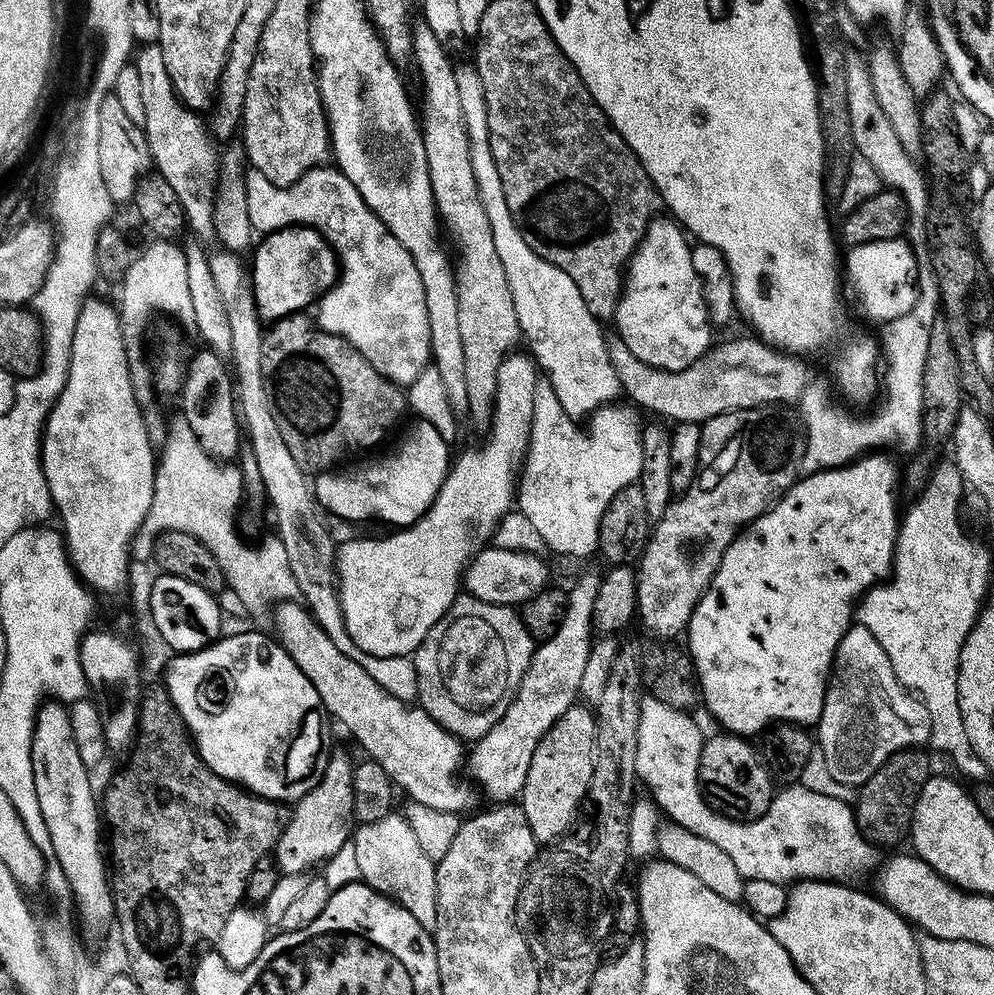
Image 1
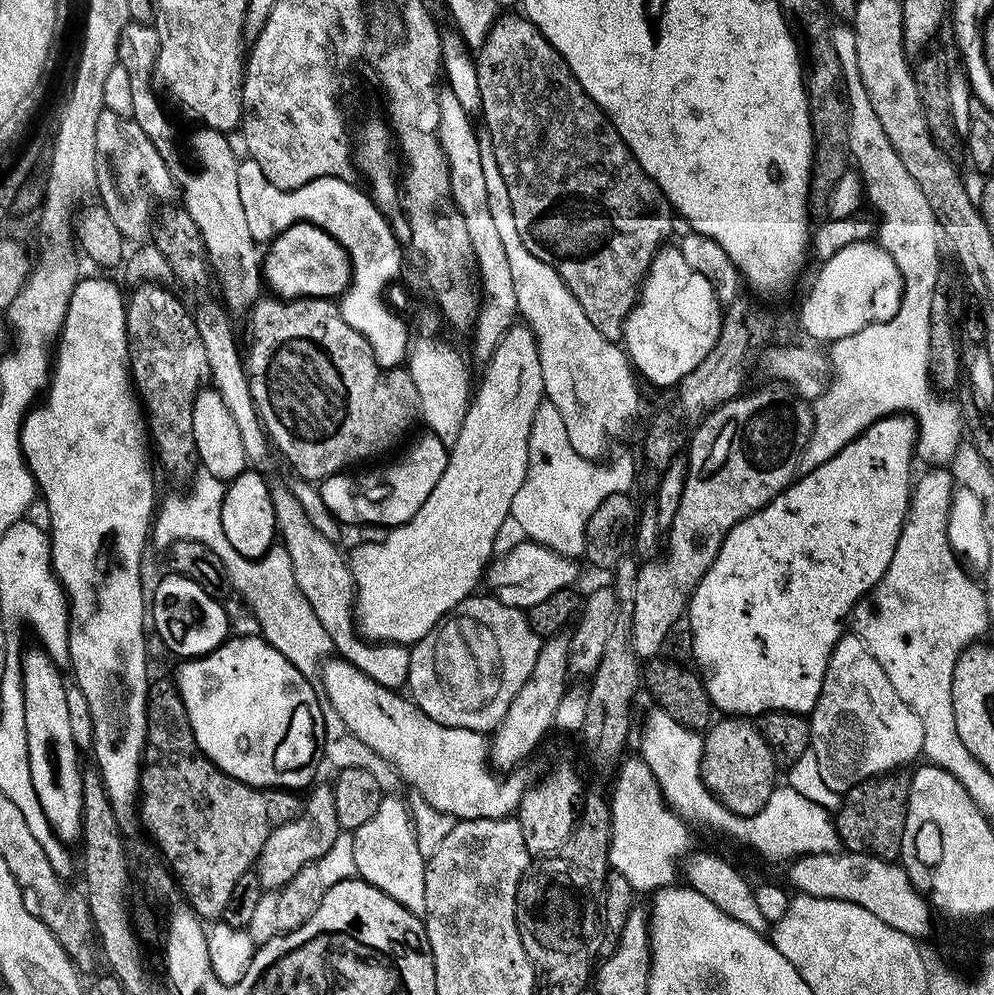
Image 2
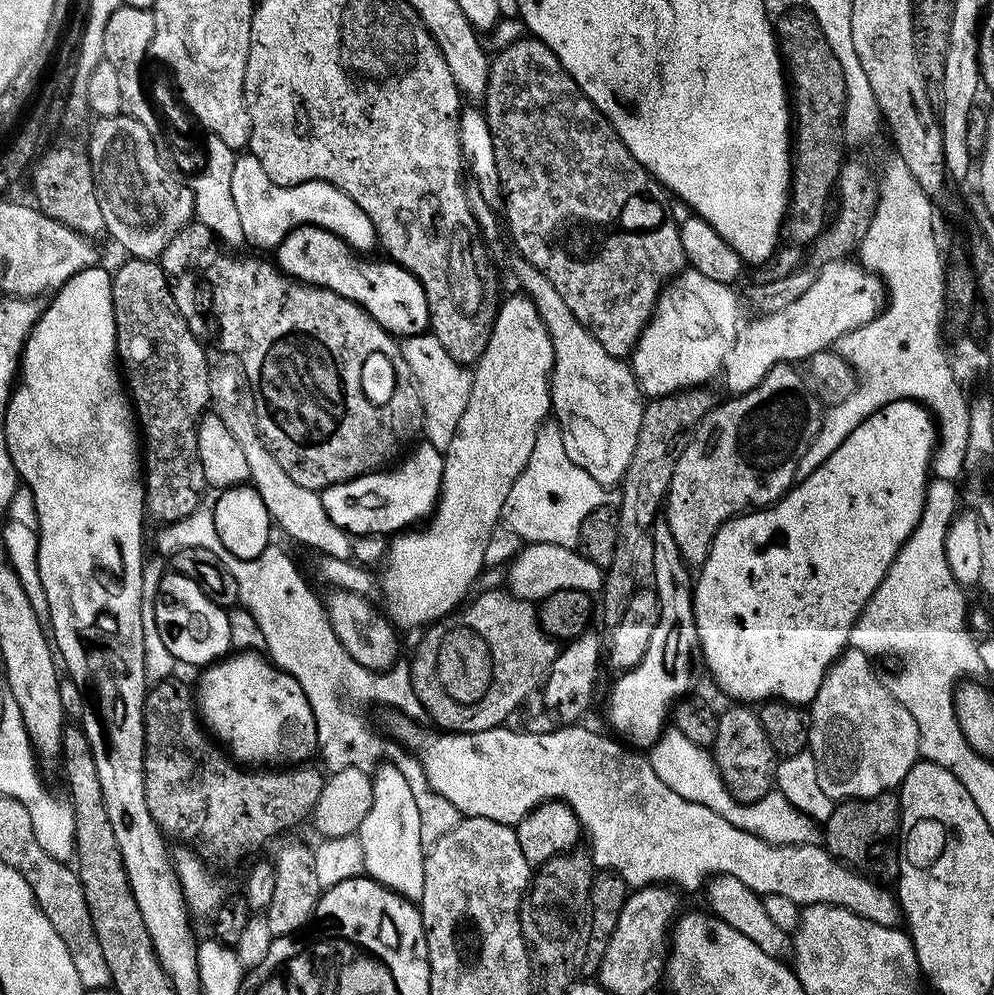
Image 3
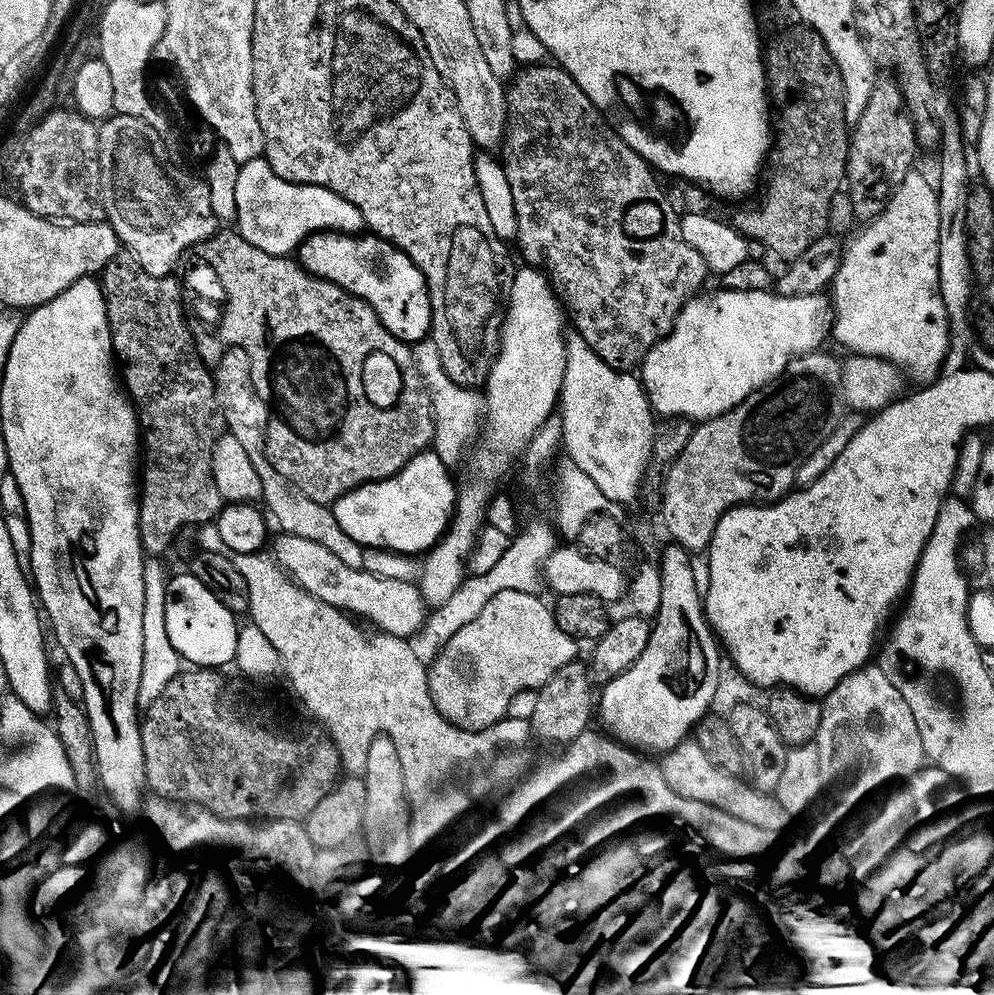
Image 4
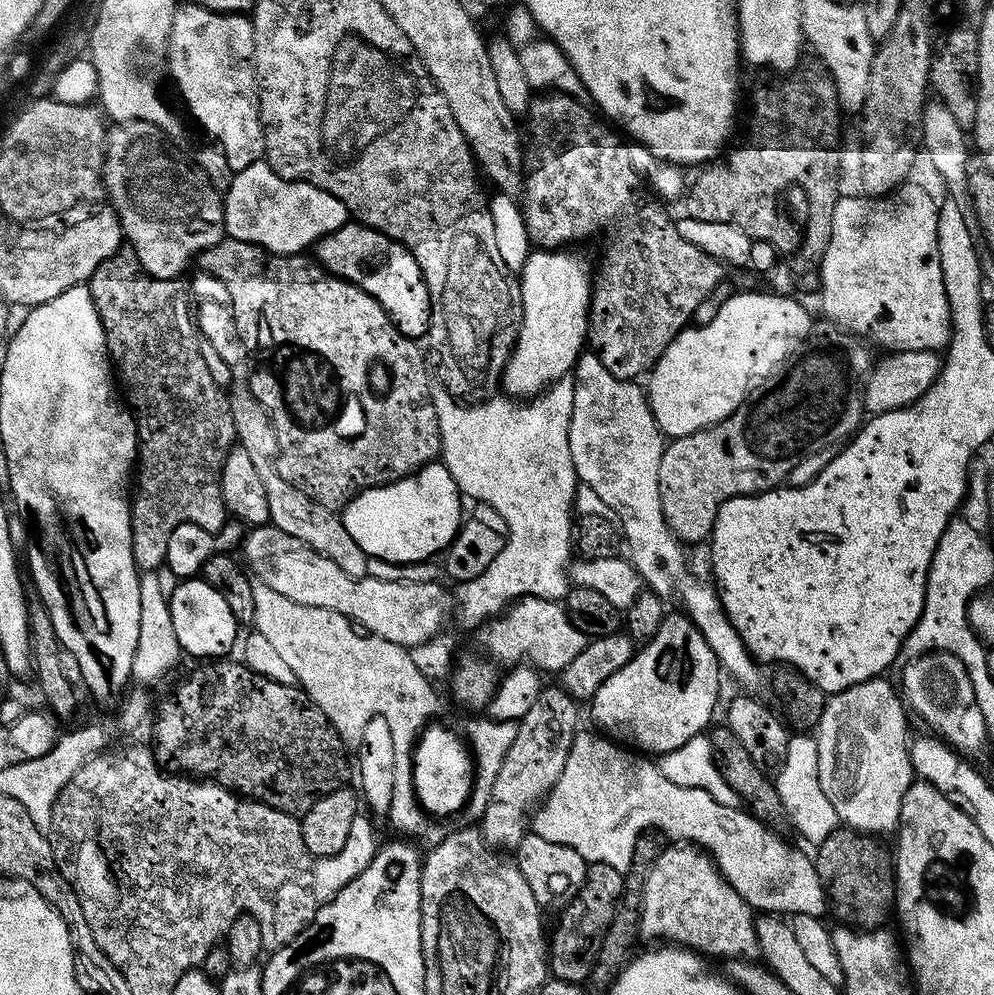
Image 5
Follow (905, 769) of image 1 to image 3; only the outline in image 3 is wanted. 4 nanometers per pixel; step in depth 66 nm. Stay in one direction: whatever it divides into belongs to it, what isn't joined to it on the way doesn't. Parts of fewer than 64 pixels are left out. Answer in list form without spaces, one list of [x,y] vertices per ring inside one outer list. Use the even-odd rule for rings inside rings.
[[[895,791],[877,792],[869,794],[863,798],[853,798],[833,807],[830,818],[822,828],[822,844],[833,856],[839,856],[845,862],[860,866],[863,860],[876,860],[888,848],[888,843],[892,840],[892,835],[897,835],[900,827],[900,798]]]

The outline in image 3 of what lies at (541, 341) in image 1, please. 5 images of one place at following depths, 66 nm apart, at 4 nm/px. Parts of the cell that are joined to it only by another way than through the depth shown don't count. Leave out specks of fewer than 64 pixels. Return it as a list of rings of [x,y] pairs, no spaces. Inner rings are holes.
[[[521,263],[516,276],[525,293],[532,297],[538,314],[550,334],[554,346],[552,363],[552,407],[555,423],[560,426],[566,454],[586,474],[605,486],[619,485],[624,479],[645,408],[645,397],[631,367],[621,357],[606,354],[602,346],[570,314],[570,306],[562,302],[562,294],[532,264]]]

